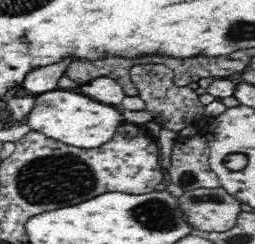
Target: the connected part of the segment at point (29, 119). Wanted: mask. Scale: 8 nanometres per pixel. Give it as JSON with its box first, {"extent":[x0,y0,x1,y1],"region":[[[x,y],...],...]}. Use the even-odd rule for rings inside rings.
{"extent":[25,90,126,149],"region":[[[53,90],[35,95],[35,105],[25,117],[25,121],[32,130],[42,132],[49,138],[58,140],[69,146],[90,149],[99,148],[113,138],[119,126],[126,122],[123,113],[115,110],[113,106],[99,104],[91,98],[65,92],[65,90]]]}

